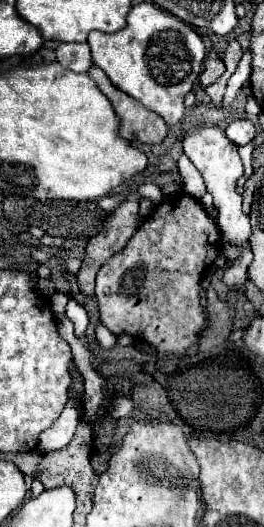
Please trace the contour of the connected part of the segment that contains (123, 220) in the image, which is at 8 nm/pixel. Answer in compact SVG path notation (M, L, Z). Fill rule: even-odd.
M129 197L121 207L113 211L107 221L107 229L87 243L85 259L81 271L77 273L79 291L93 297L95 295L95 277L101 265L115 253L119 253L125 243L137 231L137 213L139 213L139 197Z

